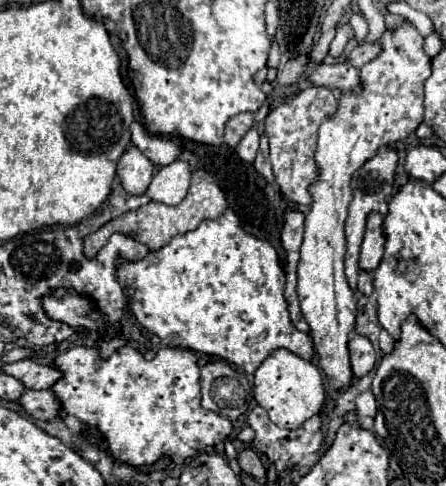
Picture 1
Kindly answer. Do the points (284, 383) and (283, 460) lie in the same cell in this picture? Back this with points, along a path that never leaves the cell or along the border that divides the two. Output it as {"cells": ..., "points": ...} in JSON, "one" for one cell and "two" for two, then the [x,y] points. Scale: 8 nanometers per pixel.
{"cells":"two","points":[[254,403],[265,408],[269,418],[279,428],[289,430],[296,430],[313,416],[321,415]]}

